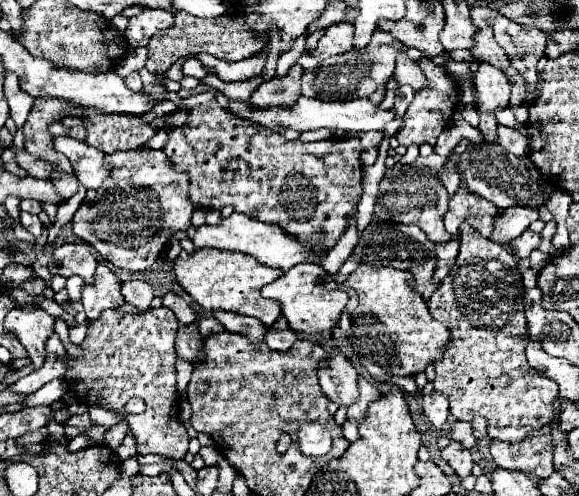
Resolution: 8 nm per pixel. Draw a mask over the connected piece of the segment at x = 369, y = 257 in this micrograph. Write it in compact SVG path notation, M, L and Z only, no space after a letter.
M376 217L374 221L368 225L368 229L362 233L360 237L360 243L354 247L354 255L360 259L360 263L366 263L366 265L392 265L392 267L398 267L398 269L406 269L414 275L414 281L416 281L416 289L422 291L424 299L428 301L432 297L432 293L438 289L438 281L432 281L434 277L434 271L436 271L436 249L434 249L434 243L426 239L424 231L416 225L396 225L396 223L382 223L378 221L376 223Z

